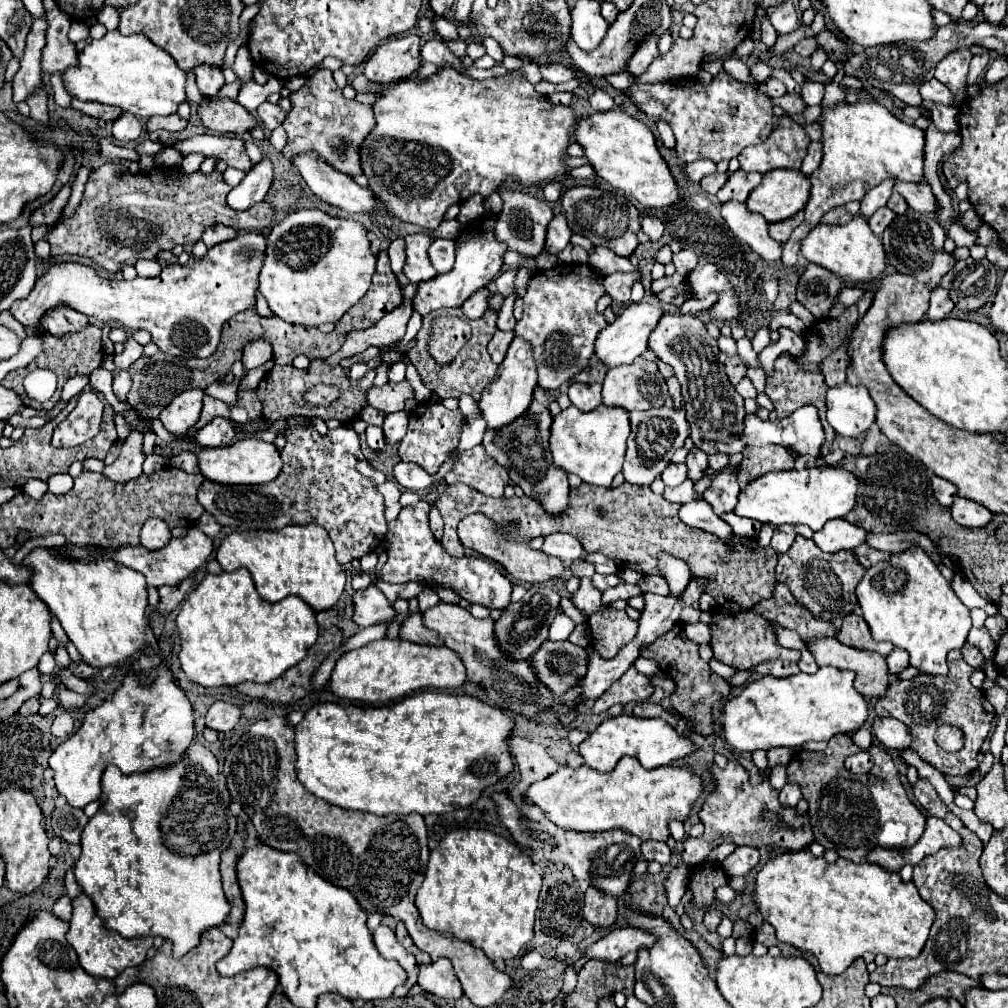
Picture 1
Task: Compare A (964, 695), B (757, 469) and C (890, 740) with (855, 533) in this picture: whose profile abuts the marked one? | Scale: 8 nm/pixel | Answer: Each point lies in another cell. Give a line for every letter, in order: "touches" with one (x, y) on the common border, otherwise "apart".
A: apart
B: apart
C: apart

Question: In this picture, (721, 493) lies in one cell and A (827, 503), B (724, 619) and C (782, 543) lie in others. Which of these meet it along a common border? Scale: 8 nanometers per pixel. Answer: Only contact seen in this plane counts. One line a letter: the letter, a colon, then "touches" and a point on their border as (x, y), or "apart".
A: touches (737, 499)
B: apart
C: apart

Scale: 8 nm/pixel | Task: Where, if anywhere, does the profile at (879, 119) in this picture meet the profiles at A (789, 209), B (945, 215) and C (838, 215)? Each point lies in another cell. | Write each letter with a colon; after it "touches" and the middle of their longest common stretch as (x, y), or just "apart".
A: touches (809, 193)
B: touches (924, 155)
C: touches (830, 209)

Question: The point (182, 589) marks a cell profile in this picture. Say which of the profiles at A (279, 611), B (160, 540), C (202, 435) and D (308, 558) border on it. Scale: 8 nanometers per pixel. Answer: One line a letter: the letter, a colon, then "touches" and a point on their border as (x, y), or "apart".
A: touches (185, 598)
B: apart
C: apart
D: apart

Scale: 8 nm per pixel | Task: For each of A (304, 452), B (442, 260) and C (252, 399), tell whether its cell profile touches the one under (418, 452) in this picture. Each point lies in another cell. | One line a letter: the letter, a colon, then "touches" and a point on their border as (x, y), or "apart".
A: apart
B: apart
C: apart

